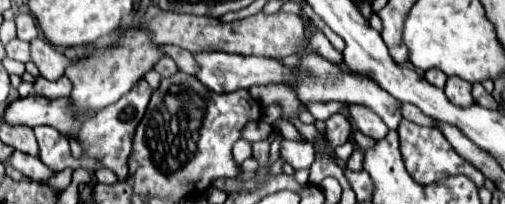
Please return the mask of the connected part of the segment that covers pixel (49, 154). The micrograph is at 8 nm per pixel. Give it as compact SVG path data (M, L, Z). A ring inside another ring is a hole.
M36 127L34 133L36 133L38 145L40 145L40 155L38 157L54 173L66 168L85 168L93 171L103 168L94 159L72 159L68 139L62 133L58 133L54 127Z

